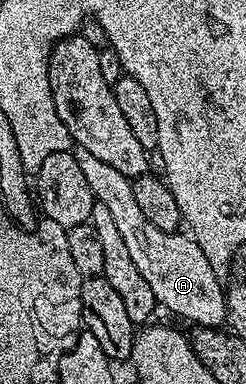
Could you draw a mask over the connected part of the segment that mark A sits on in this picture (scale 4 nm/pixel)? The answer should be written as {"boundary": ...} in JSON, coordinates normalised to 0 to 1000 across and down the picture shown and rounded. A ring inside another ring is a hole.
{"boundary":[[[317,391],[309,406],[321,440],[337,440],[337,461],[354,461],[354,482],[370,482],[382,521],[435,534],[549,693],[565,711],[581,711],[598,742],[614,742],[614,763],[630,763],[642,792],[703,820],[772,831],[801,852],[894,854],[923,831],[923,758],[874,701],[858,701],[858,680],[841,680],[809,635],[764,609],[663,607],[663,596],[630,596],[630,586],[614,586],[614,576],[598,576],[598,565],[581,565],[565,547],[537,474],[500,461],[500,451],[451,440],[451,430],[402,419],[402,409],[374,398]]]}

